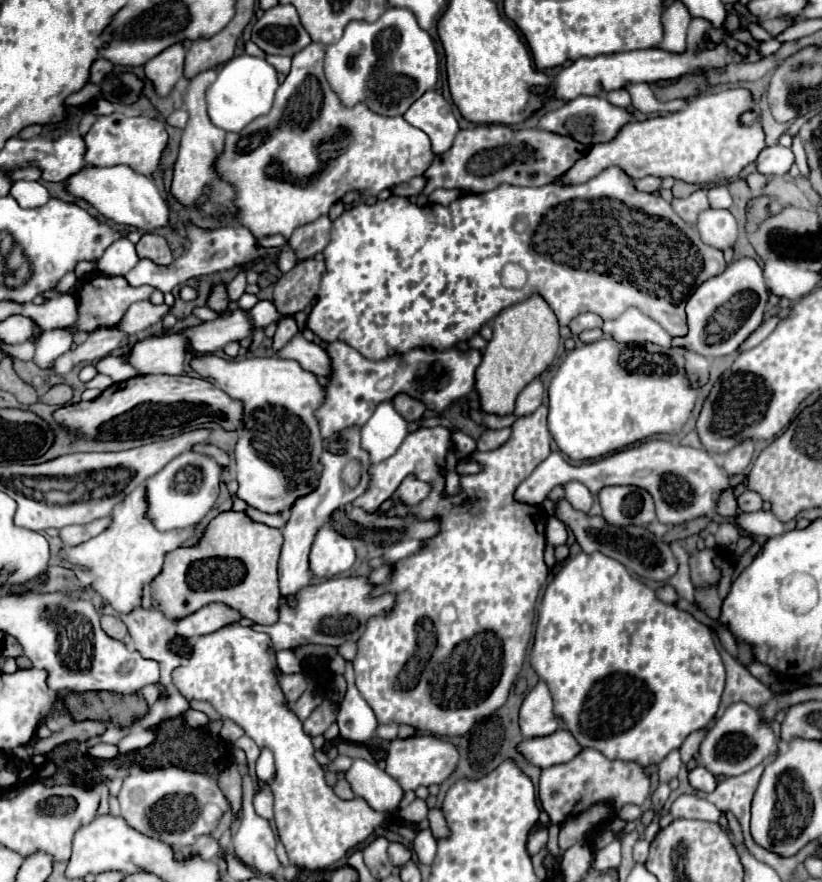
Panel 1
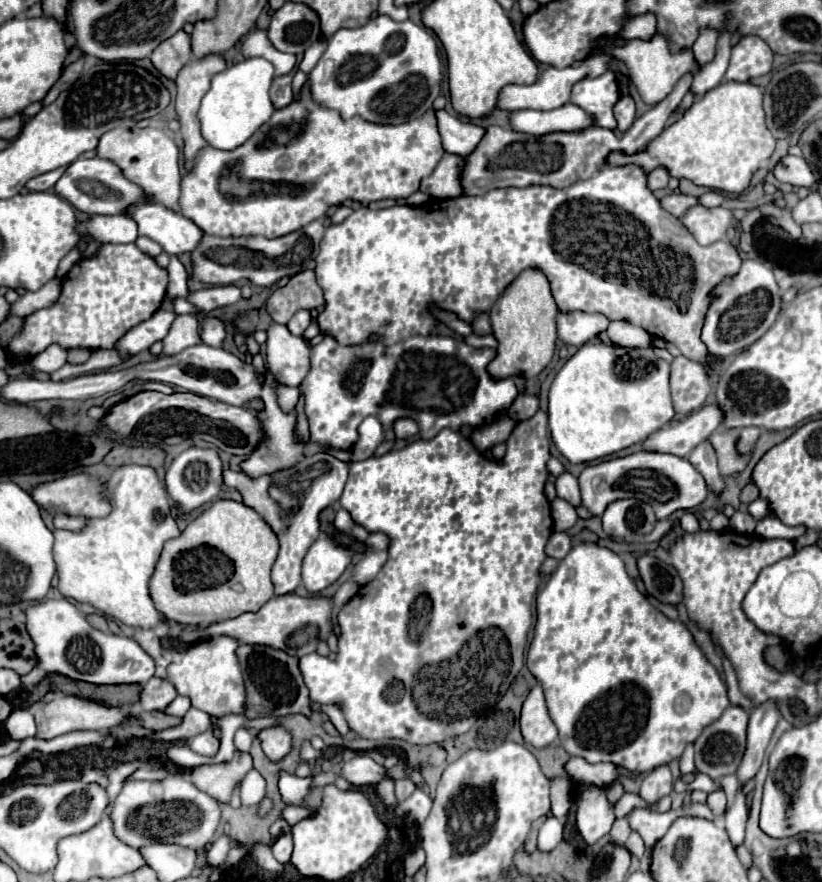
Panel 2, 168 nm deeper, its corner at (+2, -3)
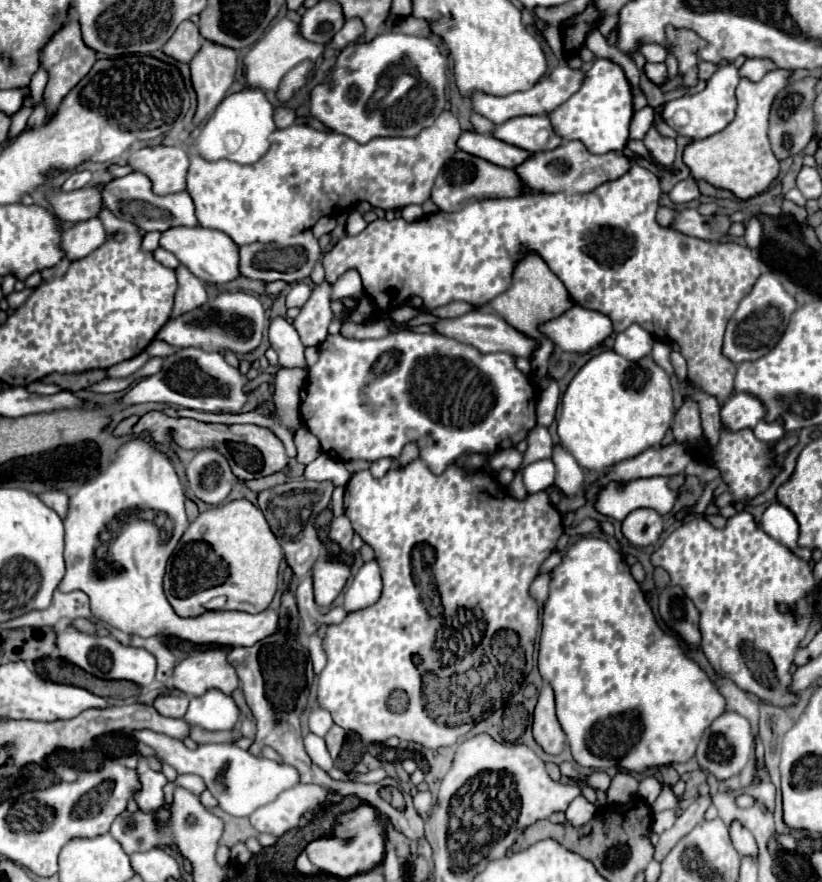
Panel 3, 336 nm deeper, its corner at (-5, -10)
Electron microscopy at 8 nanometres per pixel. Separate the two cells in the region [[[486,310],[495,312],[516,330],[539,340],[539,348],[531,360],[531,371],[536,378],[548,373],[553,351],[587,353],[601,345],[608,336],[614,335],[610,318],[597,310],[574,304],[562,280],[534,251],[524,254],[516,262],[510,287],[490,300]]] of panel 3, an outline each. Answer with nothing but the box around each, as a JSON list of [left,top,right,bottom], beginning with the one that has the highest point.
[[486,251,573,378],[538,304,614,354]]

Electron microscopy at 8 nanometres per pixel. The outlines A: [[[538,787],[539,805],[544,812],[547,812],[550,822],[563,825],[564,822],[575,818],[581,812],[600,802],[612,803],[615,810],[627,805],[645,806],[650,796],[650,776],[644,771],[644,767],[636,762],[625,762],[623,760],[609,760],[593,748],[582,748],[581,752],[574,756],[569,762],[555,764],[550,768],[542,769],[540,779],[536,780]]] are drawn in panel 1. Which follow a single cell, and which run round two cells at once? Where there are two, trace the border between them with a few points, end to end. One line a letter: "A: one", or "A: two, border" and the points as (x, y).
A: one

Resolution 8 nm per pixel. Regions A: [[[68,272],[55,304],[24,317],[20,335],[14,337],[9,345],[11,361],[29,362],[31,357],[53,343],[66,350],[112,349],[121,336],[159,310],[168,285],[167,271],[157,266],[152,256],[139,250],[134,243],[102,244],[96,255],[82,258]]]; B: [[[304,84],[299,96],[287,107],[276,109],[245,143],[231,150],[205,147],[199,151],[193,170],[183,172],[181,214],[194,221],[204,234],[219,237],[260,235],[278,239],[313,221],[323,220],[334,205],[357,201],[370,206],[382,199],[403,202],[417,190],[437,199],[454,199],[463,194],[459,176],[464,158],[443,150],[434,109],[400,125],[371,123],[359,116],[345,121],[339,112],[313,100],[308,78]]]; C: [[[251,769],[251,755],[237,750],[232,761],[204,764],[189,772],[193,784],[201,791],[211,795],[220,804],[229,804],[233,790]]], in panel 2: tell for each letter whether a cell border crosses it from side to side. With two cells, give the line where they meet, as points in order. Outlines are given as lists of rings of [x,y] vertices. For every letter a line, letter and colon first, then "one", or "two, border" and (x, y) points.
A: one
B: two, border (445, 152), (434, 169), (419, 183), (418, 189)
C: one

